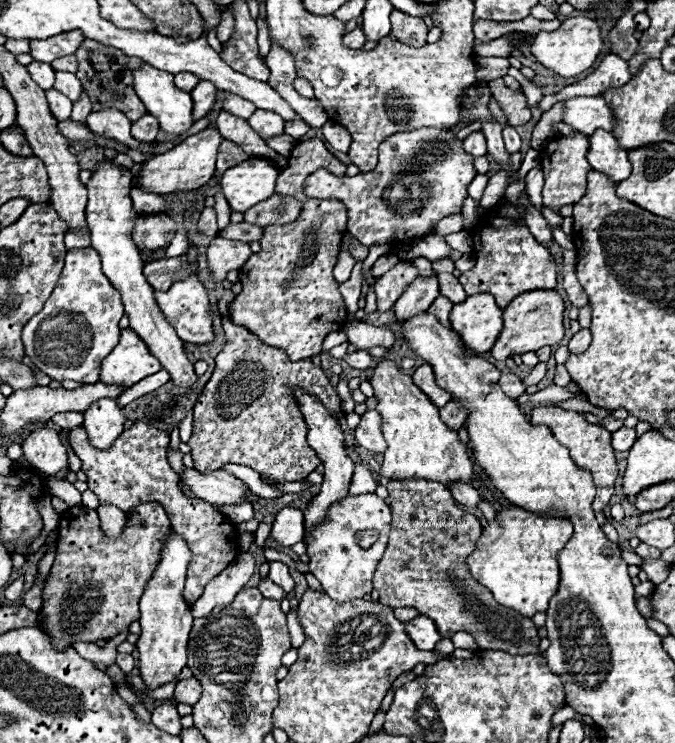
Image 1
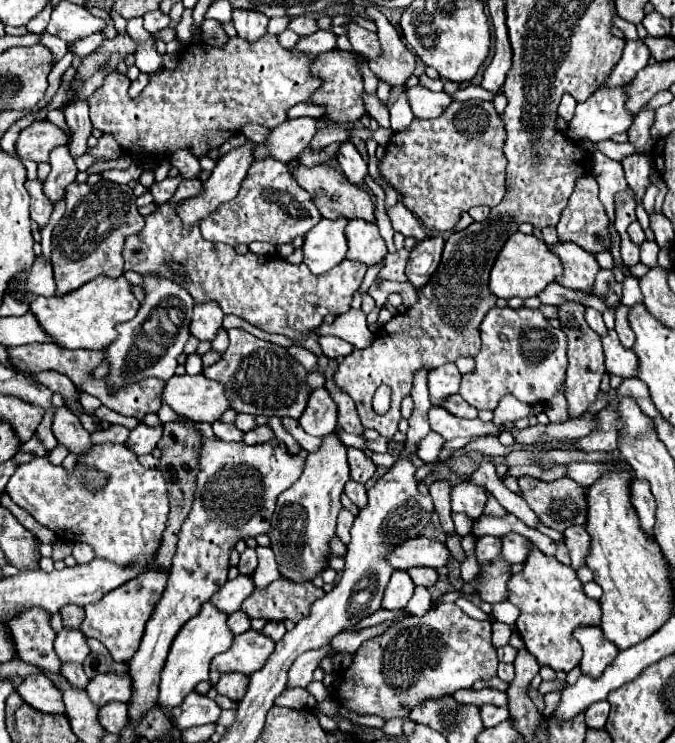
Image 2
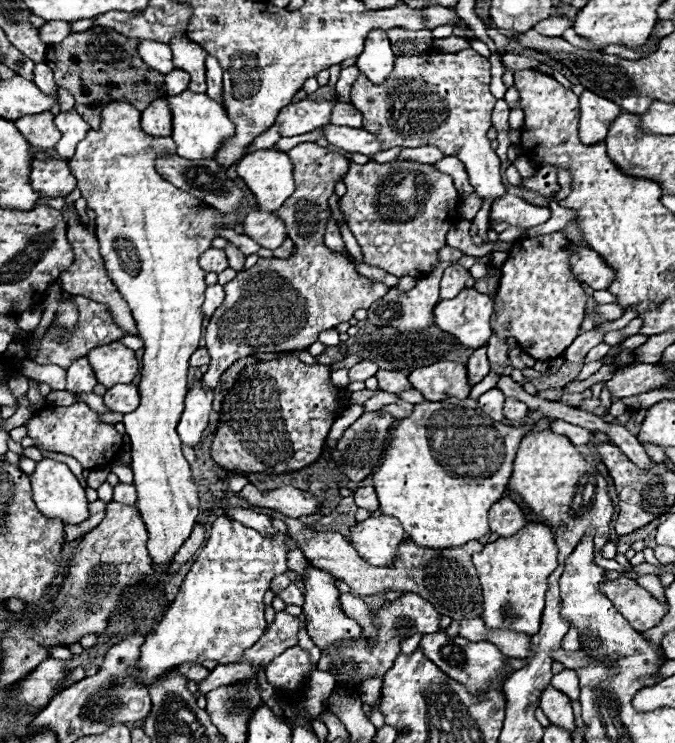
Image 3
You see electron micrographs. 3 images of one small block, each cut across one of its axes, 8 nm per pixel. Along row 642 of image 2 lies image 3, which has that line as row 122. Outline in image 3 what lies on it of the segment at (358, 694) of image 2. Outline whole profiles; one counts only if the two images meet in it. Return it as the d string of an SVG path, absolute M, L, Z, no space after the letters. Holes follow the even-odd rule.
M472 48L460 50L460 52L422 52L420 56L398 56L394 62L394 70L384 80L384 84L372 84L362 72L352 84L350 90L350 102L356 110L362 112L364 124L362 128L380 136L380 142L384 144L384 150L390 150L394 146L404 148L418 148L418 146L438 146L450 156L456 156L464 162L466 172L470 176L470 184L474 186L474 192L480 198L492 196L492 200L504 196L506 188L502 184L500 176L500 160L496 156L496 150L492 148L492 142L488 140L488 130L492 128L492 110L496 104L496 98L490 94L490 62L488 58L476 54Z

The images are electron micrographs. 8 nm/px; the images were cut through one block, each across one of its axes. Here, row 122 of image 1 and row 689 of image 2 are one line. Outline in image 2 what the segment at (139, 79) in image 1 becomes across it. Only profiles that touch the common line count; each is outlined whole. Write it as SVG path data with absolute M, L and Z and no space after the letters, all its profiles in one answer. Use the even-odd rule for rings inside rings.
M204 602L202 610L198 612L198 616L190 618L180 632L176 634L170 654L166 658L166 666L162 670L162 682L160 682L160 694L158 694L158 702L160 706L170 712L172 708L180 706L184 696L190 694L194 690L194 686L202 680L208 680L208 670L210 670L210 660L220 654L226 652L232 646L234 634L228 628L228 614L220 612L218 608L214 608L212 602Z

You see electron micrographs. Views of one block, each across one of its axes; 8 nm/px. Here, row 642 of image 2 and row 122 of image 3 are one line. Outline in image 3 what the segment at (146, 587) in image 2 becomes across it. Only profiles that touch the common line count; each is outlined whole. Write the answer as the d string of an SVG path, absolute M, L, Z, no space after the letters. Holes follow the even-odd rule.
M116 100L112 104L108 104L104 110L102 110L102 126L98 132L90 130L88 136L78 144L76 148L76 154L72 156L70 160L70 172L76 176L78 180L78 188L82 190L82 198L88 202L88 206L96 212L96 238L100 242L100 254L104 258L104 266L106 266L106 272L108 276L114 280L114 284L118 286L118 290L122 292L124 300L128 302L130 310L132 310L132 316L134 316L134 322L136 322L136 328L138 328L138 336L144 340L144 358L142 358L142 380L138 384L138 392L140 392L140 406L130 412L130 414L124 414L124 424L126 424L126 432L132 440L132 470L134 470L134 486L136 486L136 492L138 492L138 500L136 500L136 508L144 520L144 526L148 530L148 542L146 542L146 548L152 556L152 562L154 566L162 568L162 570L170 570L170 564L174 560L174 556L178 554L180 546L188 540L190 532L192 532L192 526L194 526L194 520L198 516L198 486L192 478L192 470L190 470L190 464L186 462L186 458L182 456L182 442L176 434L176 426L180 422L180 414L184 410L184 396L188 392L188 384L186 384L186 374L188 374L188 360L190 356L194 354L194 350L198 348L198 342L202 338L202 320L204 320L204 314L202 314L202 304L204 304L204 292L206 292L206 282L204 282L204 276L206 272L198 266L198 258L202 252L206 252L210 246L212 246L212 238L218 236L218 232L214 230L214 226L218 224L220 228L224 228L222 224L222 214L214 208L210 208L208 204L200 202L198 198L190 196L188 192L176 188L174 184L168 184L156 170L154 170L154 162L156 162L156 156L160 152L176 152L176 144L172 142L172 138L154 138L154 136L148 136L146 132L142 132L140 128L140 112L130 106L128 102L122 102L122 100Z

